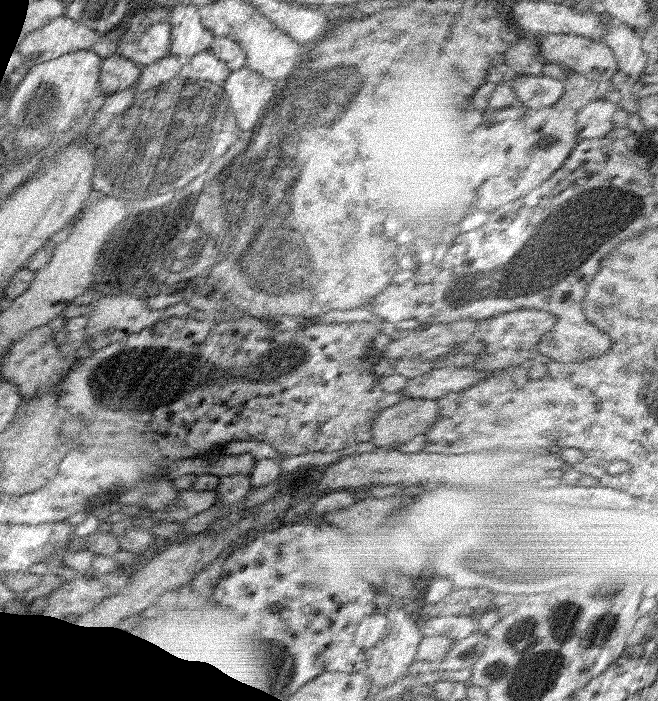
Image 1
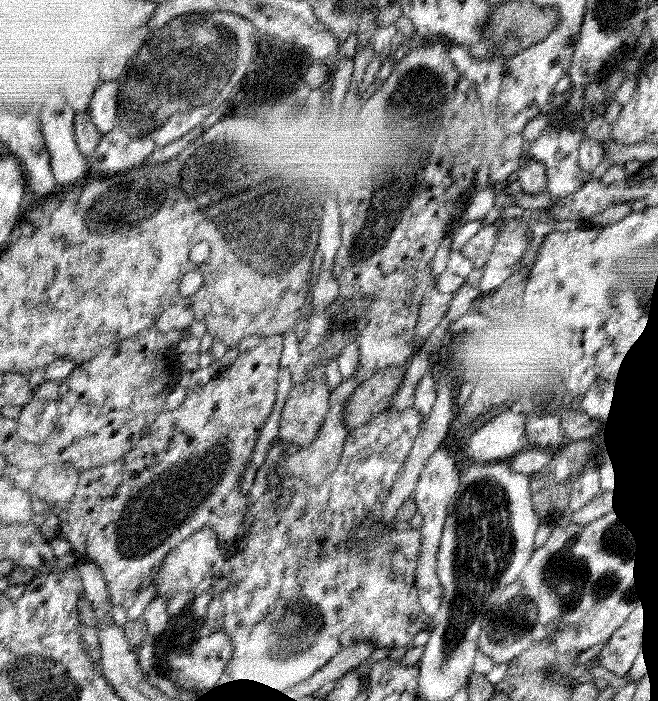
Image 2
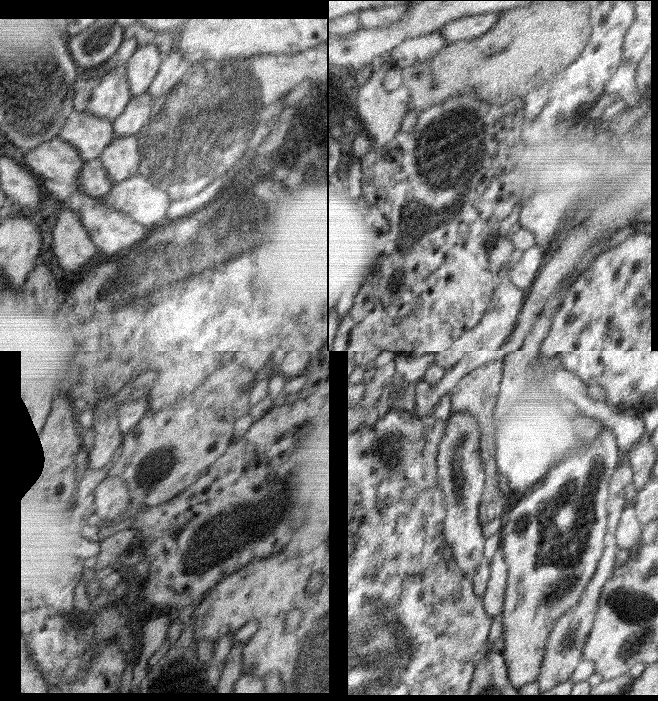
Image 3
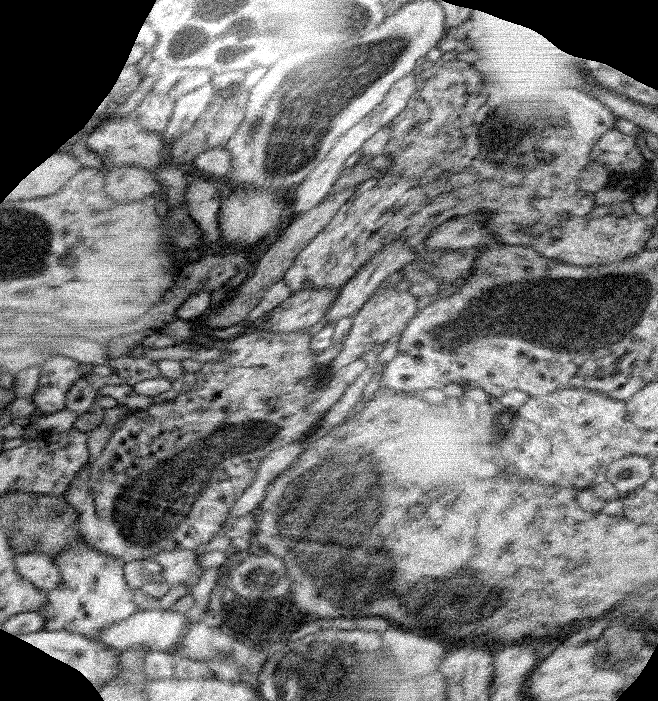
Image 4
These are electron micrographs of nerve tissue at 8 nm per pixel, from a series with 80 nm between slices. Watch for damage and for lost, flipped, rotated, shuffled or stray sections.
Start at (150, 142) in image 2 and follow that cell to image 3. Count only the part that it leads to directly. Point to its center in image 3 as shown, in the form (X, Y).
(138, 198)

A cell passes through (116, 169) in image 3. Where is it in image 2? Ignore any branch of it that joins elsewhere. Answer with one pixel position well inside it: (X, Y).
(103, 108)

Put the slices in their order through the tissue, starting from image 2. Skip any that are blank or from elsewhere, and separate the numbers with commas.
2, 4, 1, 3

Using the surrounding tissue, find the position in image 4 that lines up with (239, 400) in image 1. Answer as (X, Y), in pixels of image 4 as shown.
(192, 428)

